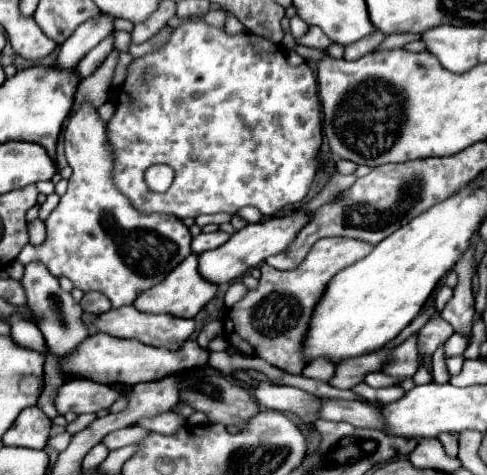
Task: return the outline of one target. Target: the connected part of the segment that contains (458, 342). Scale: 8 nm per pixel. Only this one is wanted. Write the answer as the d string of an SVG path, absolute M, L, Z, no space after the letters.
M454 332L454 334L444 342L444 356L446 356L446 358L450 358L450 356L462 356L464 350L466 350L466 344L468 344L468 338Z

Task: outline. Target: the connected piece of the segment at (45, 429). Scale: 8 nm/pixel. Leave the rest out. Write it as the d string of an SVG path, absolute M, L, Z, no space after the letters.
M28 406L20 412L12 428L4 434L2 442L6 446L42 450L50 438L50 426L52 420L38 406Z

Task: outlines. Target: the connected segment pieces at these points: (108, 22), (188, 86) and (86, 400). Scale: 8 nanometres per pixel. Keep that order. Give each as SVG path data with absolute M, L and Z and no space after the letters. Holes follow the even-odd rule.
M100 14L96 20L84 22L76 28L76 32L60 46L58 58L54 62L54 68L58 70L74 70L76 64L100 42L104 40L114 28L112 28L112 16Z
M184 20L180 26L172 28L172 34L168 38L166 44L162 44L158 50L148 52L140 58L136 58L130 66L128 66L128 78L124 80L120 94L118 94L118 106L116 112L112 116L112 120L106 124L106 136L108 136L108 144L112 146L112 154L114 154L114 186L120 188L120 192L130 200L130 204L144 214L172 214L176 218L196 218L200 214L218 214L218 212L230 212L236 214L242 206L256 206L264 216L274 216L280 208L288 206L288 204L296 204L300 202L312 180L316 174L316 152L322 144L322 126L320 126L320 104L318 104L318 96L314 100L314 94L318 94L316 90L316 76L310 64L304 66L290 66L286 60L286 52L274 44L272 40L266 40L264 36L258 34L250 34L250 32L242 32L242 34L228 34L224 28L206 24L204 20ZM152 88L154 92L150 94L148 102L144 102L144 94L146 90ZM224 158L230 166L230 178L224 178ZM154 164L166 164L174 170L174 182L166 192L152 192L148 188L148 184L144 182L144 172L154 166Z
M74 378L74 380L68 380L60 388L60 392L56 396L56 408L60 414L98 412L98 410L110 408L110 404L118 396L120 396L120 392L108 384L92 382L86 378Z

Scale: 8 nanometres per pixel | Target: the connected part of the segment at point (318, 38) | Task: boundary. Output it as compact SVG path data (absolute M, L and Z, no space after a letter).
M312 26L310 30L308 30L308 34L306 36L302 36L300 40L296 40L298 44L302 44L302 46L310 46L310 48L320 48L320 50L326 50L328 46L332 46L334 42L332 40L328 40L328 36L324 36L322 32L320 32L320 28L316 28L316 26Z

